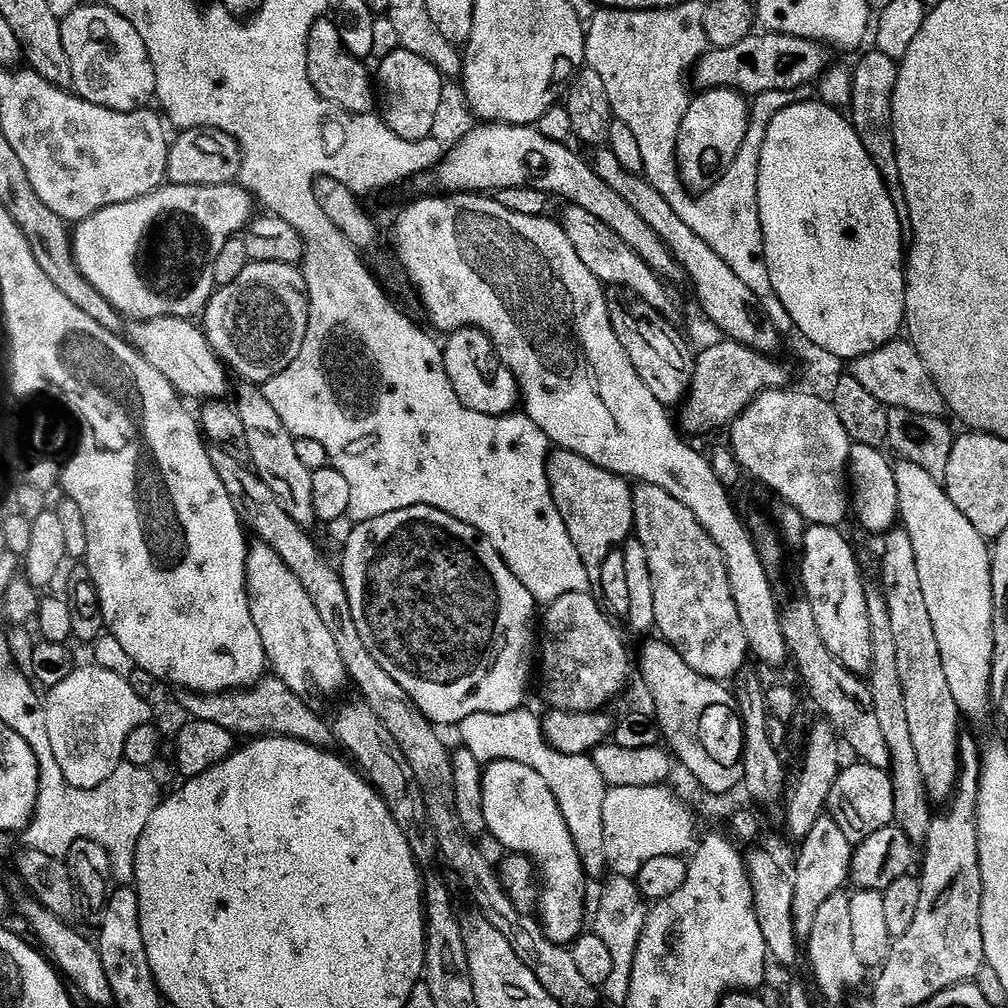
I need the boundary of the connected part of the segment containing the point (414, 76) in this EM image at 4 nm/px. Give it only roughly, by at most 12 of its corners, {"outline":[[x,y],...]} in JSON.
{"outline":[[402,47],[381,62],[382,119],[429,139],[446,77]]}

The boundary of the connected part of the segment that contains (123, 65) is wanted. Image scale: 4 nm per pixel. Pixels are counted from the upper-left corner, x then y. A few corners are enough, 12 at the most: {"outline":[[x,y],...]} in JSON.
{"outline":[[87,4],[60,26],[76,94],[143,109],[157,78],[142,34]]}

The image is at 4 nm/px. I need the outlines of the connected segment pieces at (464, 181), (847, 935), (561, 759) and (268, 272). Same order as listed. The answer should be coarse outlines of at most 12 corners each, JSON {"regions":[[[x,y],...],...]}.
{"regions":[[[484,122],[441,159],[448,194],[533,188],[590,210],[657,273],[662,237],[536,126]],[[835,892],[810,925],[816,980],[840,1000],[864,980],[851,895]],[[523,708],[458,726],[482,764],[518,761],[542,774],[585,873],[609,871],[609,785],[591,755],[550,745]],[[245,263],[202,327],[267,382],[302,354],[310,304],[294,264]]]}

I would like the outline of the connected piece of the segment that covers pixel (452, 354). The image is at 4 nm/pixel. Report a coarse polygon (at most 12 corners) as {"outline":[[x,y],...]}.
{"outline":[[457,328],[444,361],[475,412],[506,416],[519,383],[481,328]]}

